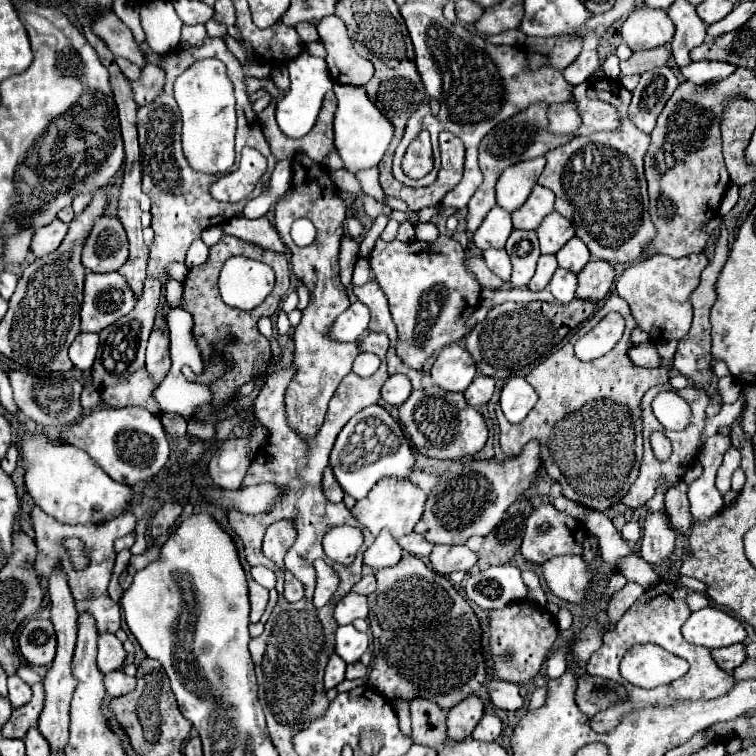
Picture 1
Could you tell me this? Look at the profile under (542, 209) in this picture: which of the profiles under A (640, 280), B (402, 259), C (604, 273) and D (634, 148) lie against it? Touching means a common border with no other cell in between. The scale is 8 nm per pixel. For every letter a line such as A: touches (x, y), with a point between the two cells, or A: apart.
A: apart
B: apart
C: apart
D: touches (551, 190)

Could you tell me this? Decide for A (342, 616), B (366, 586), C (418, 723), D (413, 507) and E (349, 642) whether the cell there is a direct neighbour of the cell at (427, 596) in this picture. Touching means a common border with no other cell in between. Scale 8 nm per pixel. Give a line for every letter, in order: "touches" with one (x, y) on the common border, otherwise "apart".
A: touches (367, 607)
B: touches (375, 585)
C: touches (430, 701)
D: apart
E: touches (370, 640)

